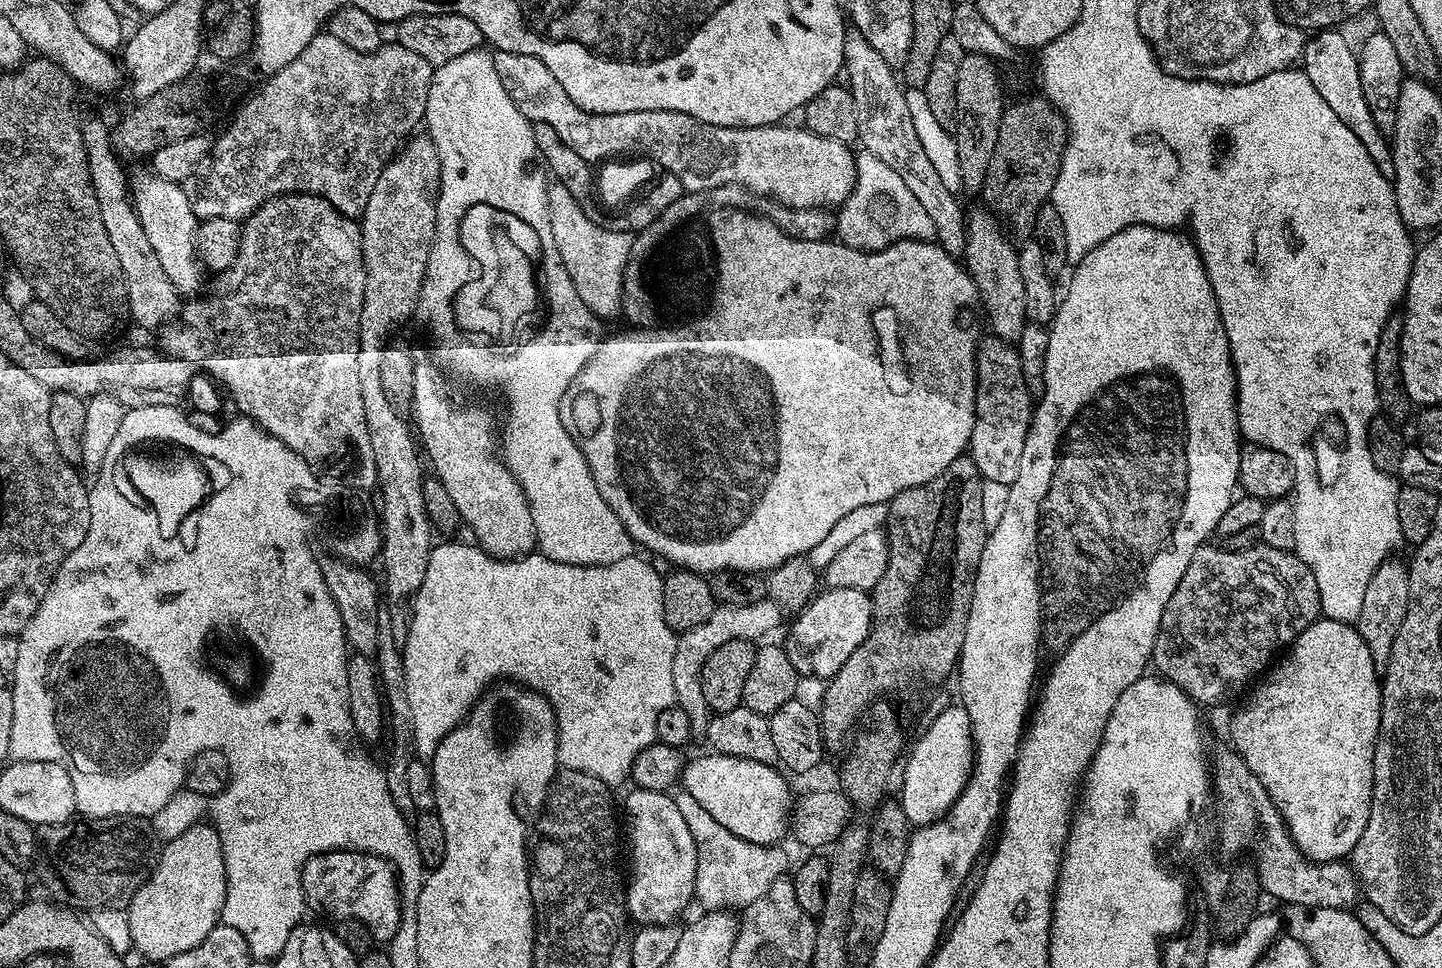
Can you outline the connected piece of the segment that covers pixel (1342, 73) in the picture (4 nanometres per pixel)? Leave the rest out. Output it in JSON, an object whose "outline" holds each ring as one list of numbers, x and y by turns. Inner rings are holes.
{"outline":[[1320,30,1315,33,1316,36,1307,41,1304,45,1304,54,1302,57,1302,71,1310,78,1314,90,1322,94,1322,99,1326,101,1326,106,1358,134,1358,142,1366,146,1366,154,1374,158,1378,170,1389,178,1394,177,1394,162,1392,161,1392,145,1389,137,1378,130,1374,118,1370,118,1370,106,1366,106,1366,98,1362,94,1362,78,1358,74,1358,56,1348,45,1346,37,1340,33,1340,30]]}

